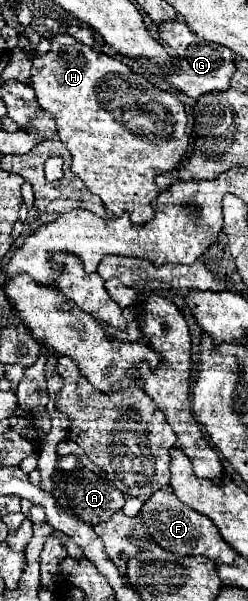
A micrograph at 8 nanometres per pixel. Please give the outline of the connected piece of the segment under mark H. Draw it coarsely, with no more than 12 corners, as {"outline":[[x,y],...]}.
{"outline":[[55,35],[31,63],[71,171],[109,213],[153,219],[189,153],[161,67]]}

